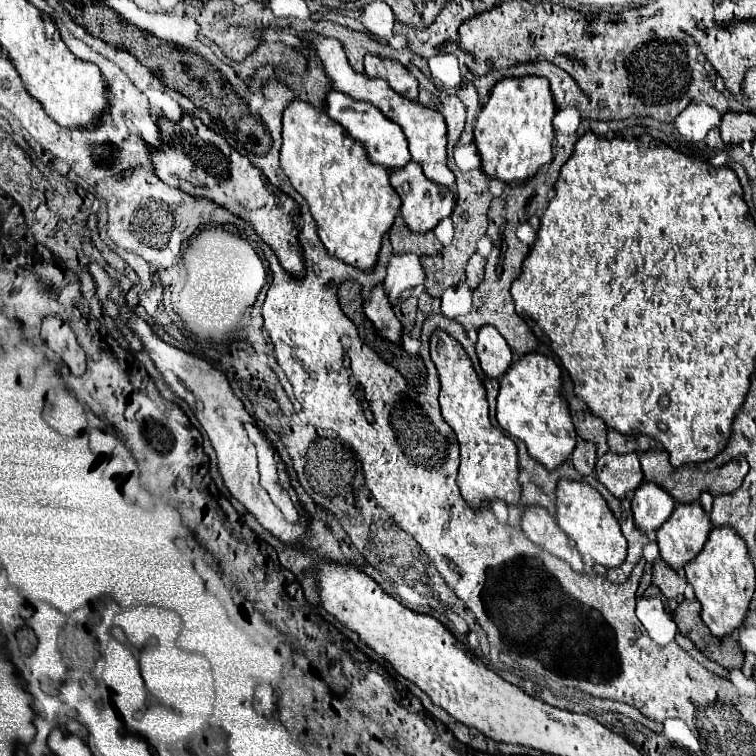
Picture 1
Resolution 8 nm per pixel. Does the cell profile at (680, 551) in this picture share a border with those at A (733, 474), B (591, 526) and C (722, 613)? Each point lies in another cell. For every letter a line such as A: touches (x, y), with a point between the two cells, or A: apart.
A: touches (687, 502)
B: apart
C: touches (700, 551)

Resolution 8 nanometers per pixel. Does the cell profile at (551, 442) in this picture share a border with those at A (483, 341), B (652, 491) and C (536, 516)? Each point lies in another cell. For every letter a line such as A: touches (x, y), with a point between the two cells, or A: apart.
A: touches (506, 369)
B: apart
C: apart

